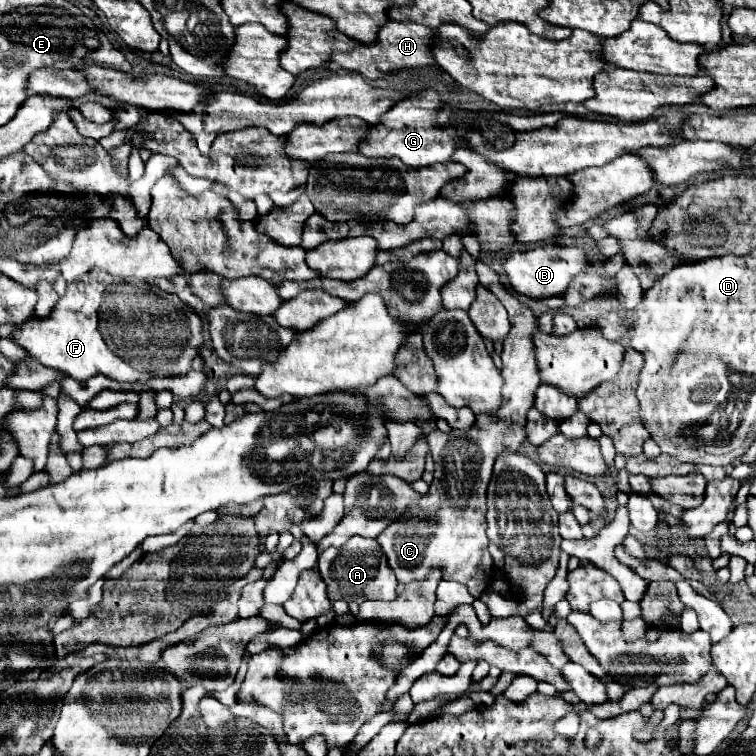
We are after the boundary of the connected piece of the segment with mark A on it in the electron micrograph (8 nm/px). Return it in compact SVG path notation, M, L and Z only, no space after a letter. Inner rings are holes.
M354 536L351 542L345 544L343 550L339 552L337 566L335 566L335 548L327 548L325 552L319 554L317 568L319 568L321 578L327 584L327 592L329 592L331 602L345 600L345 602L361 604L365 600L393 600L397 597L397 578L387 564L385 552L381 552L381 546L375 542L375 539ZM353 540L357 540L357 544ZM355 548L357 548L357 554L353 552Z

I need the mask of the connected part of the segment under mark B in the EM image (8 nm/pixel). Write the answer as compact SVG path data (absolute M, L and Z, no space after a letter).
M537 246L531 250L523 252L511 252L503 264L503 270L509 278L509 284L513 286L515 292L525 294L529 298L549 298L549 296L559 296L567 290L571 278L577 272L587 270L589 262L585 258L583 248L565 248L565 246Z

